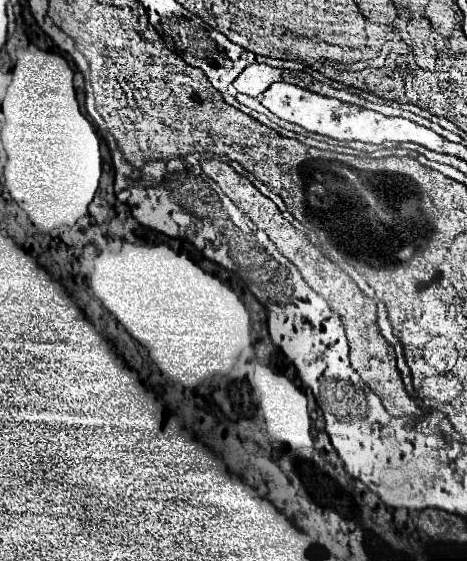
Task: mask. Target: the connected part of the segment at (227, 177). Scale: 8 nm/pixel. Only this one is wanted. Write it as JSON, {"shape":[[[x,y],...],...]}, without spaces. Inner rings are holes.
{"shape":[[[201,159],[199,161],[201,169],[221,187],[221,191],[259,227],[263,229],[269,239],[275,243],[275,247],[287,257],[291,259],[303,279],[323,297],[329,301],[329,305],[341,315],[341,321],[345,325],[345,333],[347,333],[347,339],[349,339],[349,347],[351,347],[351,367],[361,375],[361,379],[365,381],[365,385],[381,397],[383,401],[383,407],[395,415],[395,417],[403,417],[403,415],[415,415],[415,417],[425,417],[427,413],[409,397],[409,393],[405,391],[405,385],[403,385],[403,379],[401,379],[401,373],[397,369],[397,357],[395,357],[395,349],[393,347],[387,347],[387,341],[385,337],[381,335],[379,327],[377,327],[377,301],[375,299],[369,299],[367,295],[363,295],[363,291],[357,287],[357,283],[349,277],[349,273],[339,267],[337,263],[329,261],[311,241],[309,237],[299,231],[297,227],[293,227],[289,221],[283,219],[283,215],[279,213],[277,205],[267,199],[265,195],[261,195],[253,183],[239,175],[233,167],[229,167],[227,163],[219,161],[219,159]]]}

